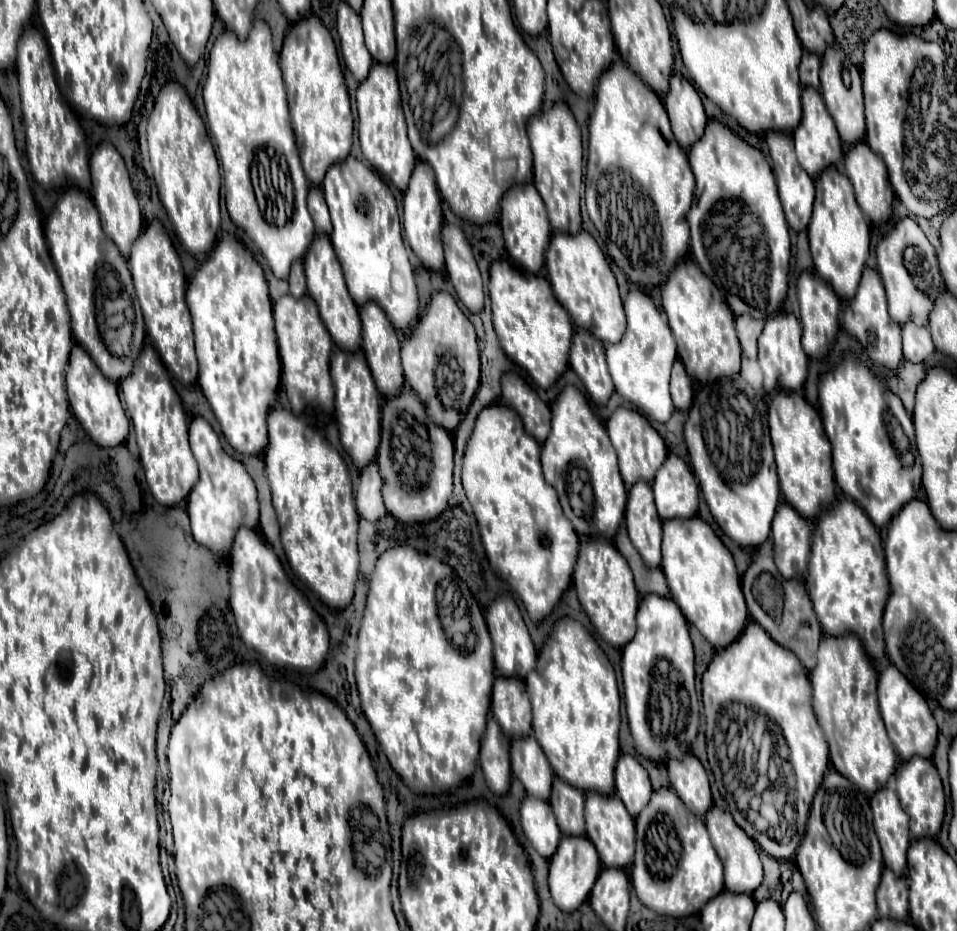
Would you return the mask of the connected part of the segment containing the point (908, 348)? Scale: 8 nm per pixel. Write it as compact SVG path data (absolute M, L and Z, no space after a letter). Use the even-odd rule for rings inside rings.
M903 326L903 358L909 362L925 362L935 352L931 334L925 326Z

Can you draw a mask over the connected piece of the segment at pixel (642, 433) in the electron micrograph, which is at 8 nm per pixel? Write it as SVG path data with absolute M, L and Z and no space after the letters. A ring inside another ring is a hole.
M621 406L607 420L607 432L609 432L609 438L611 438L613 446L615 446L615 450L617 450L617 456L619 456L619 472L621 472L621 478L623 478L625 486L631 488L639 480L653 482L657 468L661 468L661 464L667 458L665 442L657 434L657 430L639 412Z

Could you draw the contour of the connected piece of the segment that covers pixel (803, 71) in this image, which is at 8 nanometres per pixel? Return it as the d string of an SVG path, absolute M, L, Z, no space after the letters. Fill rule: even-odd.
M803 52L801 64L799 64L801 86L811 86L811 88L819 90L819 68L821 68L821 58L817 54Z

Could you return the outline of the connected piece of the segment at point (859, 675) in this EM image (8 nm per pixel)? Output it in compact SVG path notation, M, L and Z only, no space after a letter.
M853 634L847 638L823 636L823 642L819 644L819 662L815 670L809 672L809 680L813 686L815 714L823 726L833 768L863 794L875 794L895 772L897 754L887 738L875 698L877 672L873 664L867 662L867 654L863 654L859 638Z

